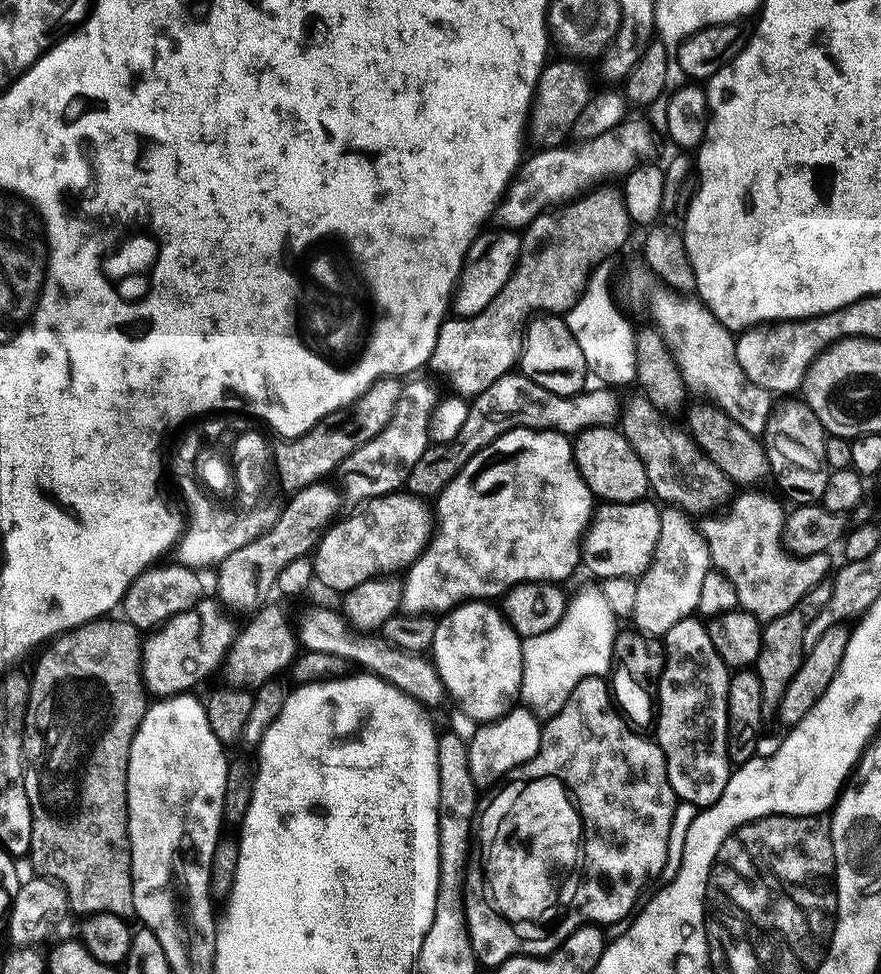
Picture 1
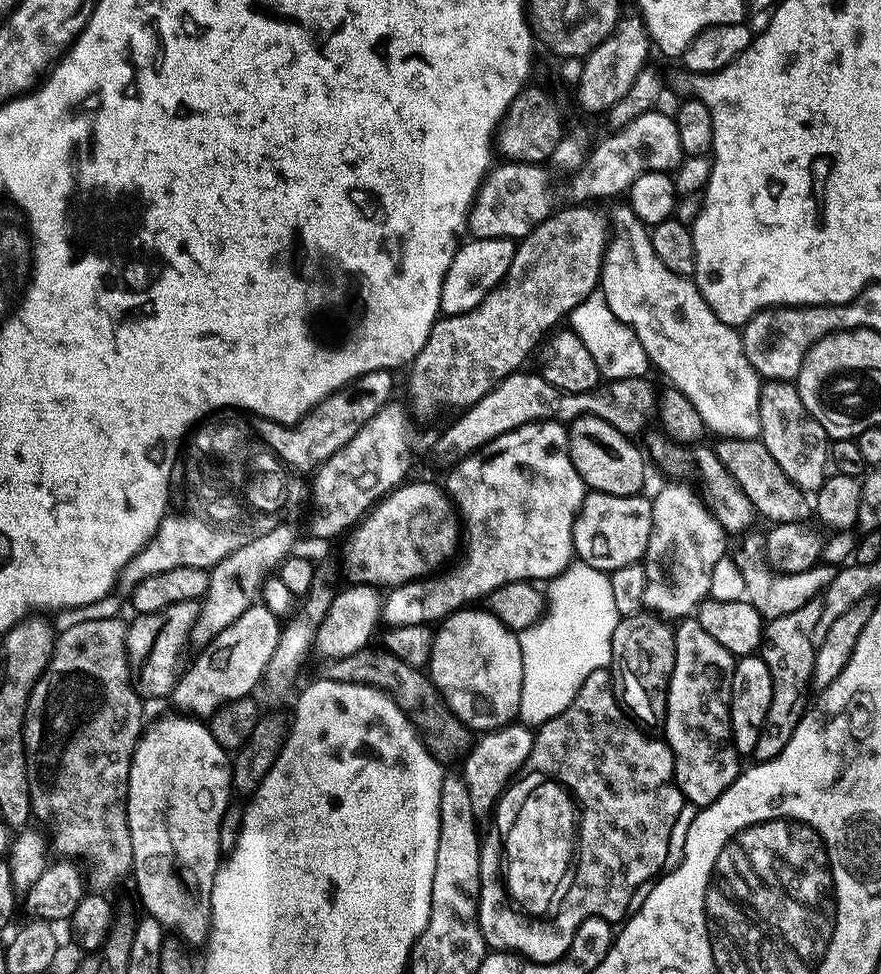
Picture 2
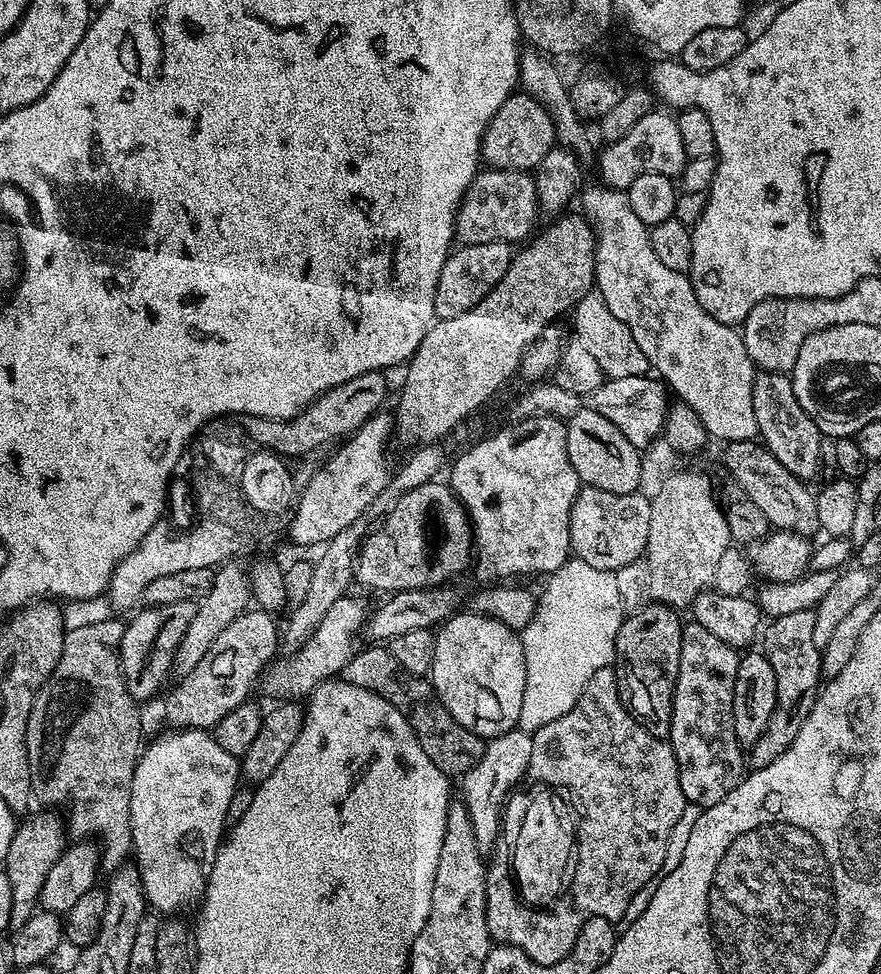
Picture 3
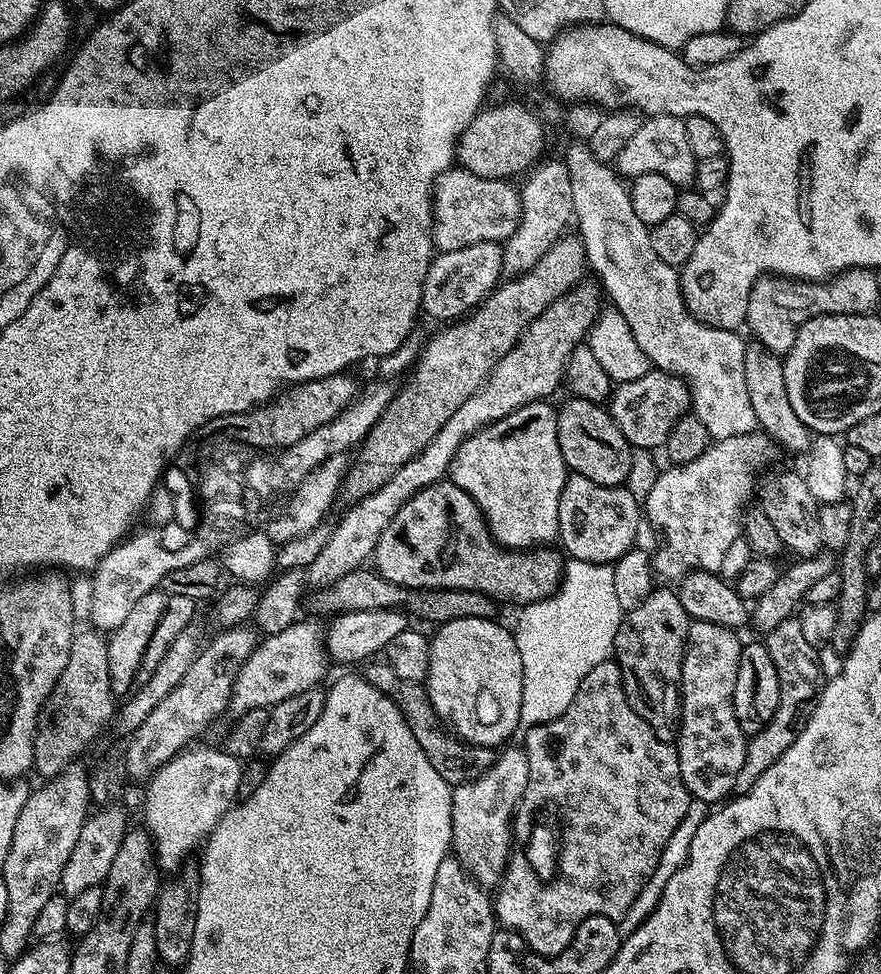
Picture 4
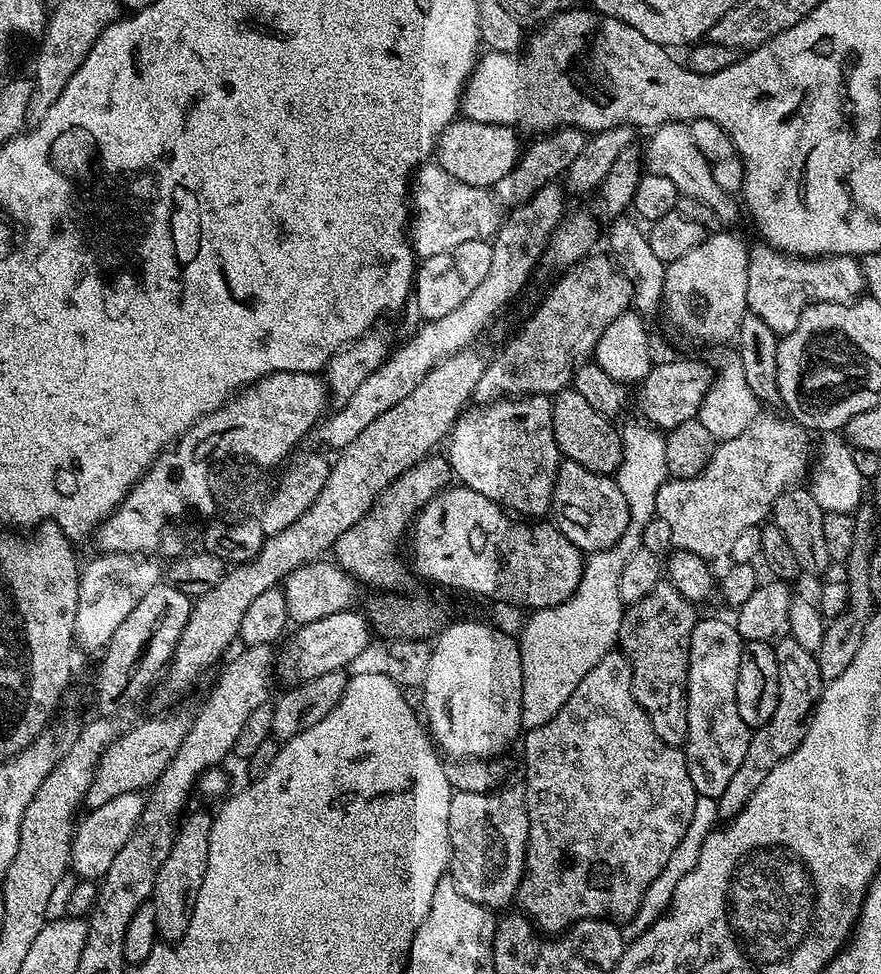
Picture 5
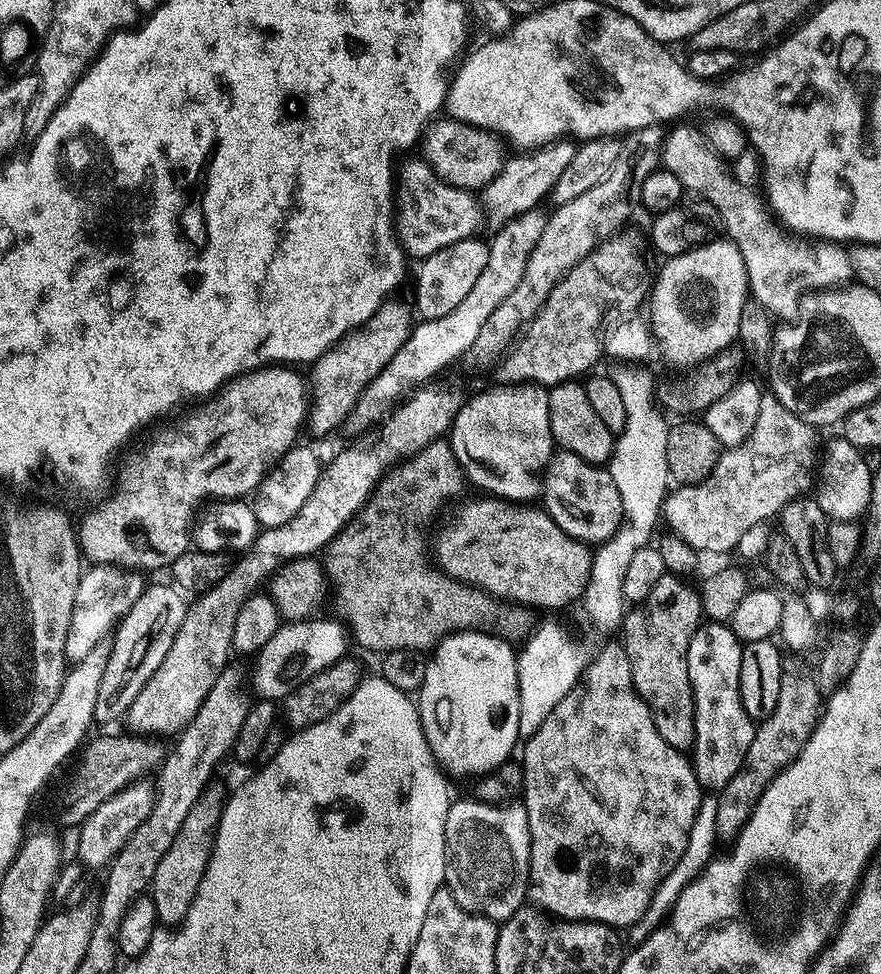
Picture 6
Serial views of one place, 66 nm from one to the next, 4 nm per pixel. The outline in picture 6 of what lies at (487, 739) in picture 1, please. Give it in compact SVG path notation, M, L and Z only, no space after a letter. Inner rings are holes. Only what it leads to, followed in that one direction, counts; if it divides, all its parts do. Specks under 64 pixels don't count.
M469 798L469 800L453 799L448 806L446 814L446 850L444 851L444 884L454 894L458 906L462 906L475 916L485 916L497 922L508 920L518 911L525 907L528 900L528 871L530 870L530 826L526 818L526 810L523 803L509 802L506 804L483 804L481 800Z

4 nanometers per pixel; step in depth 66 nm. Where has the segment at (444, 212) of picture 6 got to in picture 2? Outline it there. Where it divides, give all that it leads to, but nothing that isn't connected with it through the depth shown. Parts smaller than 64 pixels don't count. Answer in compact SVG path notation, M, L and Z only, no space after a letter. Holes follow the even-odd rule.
M500 163L485 176L480 191L476 193L476 203L472 206L470 232L477 240L506 238L519 241L547 216L552 215L557 207L556 188L552 185L552 176L544 164Z

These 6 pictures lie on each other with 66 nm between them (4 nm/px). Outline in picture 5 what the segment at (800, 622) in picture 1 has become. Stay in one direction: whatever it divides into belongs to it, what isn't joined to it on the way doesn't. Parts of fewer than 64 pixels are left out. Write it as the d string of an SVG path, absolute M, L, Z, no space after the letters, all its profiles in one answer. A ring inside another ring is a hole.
M790 634L777 639L774 647L778 658L778 706L774 706L770 722L753 731L750 746L746 746L746 758L742 758L742 766L738 766L734 778L730 778L726 790L722 790L718 797L716 805L720 818L737 816L750 802L750 798L754 798L758 786L766 782L770 770L774 770L774 766L794 754L798 746L802 746L812 724L812 714L820 701L820 693L826 687L825 680L820 676L817 653L806 650L806 646L798 646L798 642Z

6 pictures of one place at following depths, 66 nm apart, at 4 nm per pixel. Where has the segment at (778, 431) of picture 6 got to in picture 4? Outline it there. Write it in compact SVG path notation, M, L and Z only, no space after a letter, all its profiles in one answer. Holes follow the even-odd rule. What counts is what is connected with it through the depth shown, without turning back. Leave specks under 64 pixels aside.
M757 430L738 438L712 442L696 460L668 466L657 475L654 486L643 497L642 508L664 535L664 545L652 556L657 577L680 582L696 569L719 573L722 558L734 541L741 539L744 503L757 491L756 471L772 460L774 441Z

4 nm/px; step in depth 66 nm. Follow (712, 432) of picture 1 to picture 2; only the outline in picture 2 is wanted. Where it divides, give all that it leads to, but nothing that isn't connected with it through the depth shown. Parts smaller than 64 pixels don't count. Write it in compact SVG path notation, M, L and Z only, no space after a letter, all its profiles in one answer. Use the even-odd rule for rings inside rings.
M725 436L716 440L714 451L718 462L730 470L734 482L742 486L746 498L755 506L757 513L763 515L772 524L785 524L794 520L804 520L807 512L810 512L809 497L801 488L794 486L786 474L782 474L782 468L778 462L774 462L770 450L766 450L763 440L747 440L738 436Z

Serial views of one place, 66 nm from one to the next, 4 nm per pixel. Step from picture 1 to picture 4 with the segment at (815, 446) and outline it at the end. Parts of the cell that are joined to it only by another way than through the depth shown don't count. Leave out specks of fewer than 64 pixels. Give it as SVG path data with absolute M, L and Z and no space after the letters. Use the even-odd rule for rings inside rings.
M755 338L749 339L744 346L744 373L746 374L746 394L750 394L750 407L754 409L757 425L771 436L777 445L789 448L792 452L807 453L812 447L813 433L794 414L794 406L790 406L790 397L786 394L786 374L784 361L779 355L766 346L762 346Z

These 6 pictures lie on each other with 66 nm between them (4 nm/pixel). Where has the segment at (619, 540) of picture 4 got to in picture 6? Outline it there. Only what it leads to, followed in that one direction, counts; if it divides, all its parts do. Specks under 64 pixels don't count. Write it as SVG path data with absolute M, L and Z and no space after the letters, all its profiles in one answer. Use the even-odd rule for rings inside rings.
M563 450L553 455L542 473L542 507L566 534L589 546L609 540L624 520L622 498L618 498L618 486L614 486L607 467L591 464L578 458L578 454Z

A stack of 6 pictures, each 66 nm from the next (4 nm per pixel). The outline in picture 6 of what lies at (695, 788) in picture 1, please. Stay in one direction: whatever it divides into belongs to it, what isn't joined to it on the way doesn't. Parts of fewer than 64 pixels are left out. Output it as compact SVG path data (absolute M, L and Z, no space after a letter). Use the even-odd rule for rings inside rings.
M724 622L701 623L694 638L690 638L686 662L690 670L696 719L696 737L690 759L700 787L704 790L724 788L726 782L738 774L746 758L746 750L750 750L750 742L754 742L757 721L746 714L740 693L743 649L744 644Z

